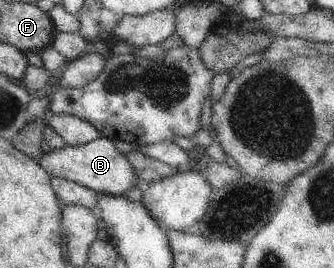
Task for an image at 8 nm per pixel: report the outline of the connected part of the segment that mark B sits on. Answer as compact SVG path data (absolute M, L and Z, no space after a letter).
M100 136L80 147L66 146L50 152L43 152L37 161L51 178L62 178L77 183L82 187L96 190L98 194L122 195L137 185L136 168L126 159L124 154L116 150L114 141L110 138Z

